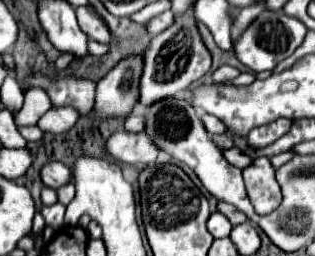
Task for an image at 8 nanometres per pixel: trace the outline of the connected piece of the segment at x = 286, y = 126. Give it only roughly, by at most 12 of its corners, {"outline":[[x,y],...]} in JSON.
{"outline":[[278,118],[266,126],[252,128],[252,148],[268,146],[290,130],[290,120]]}

